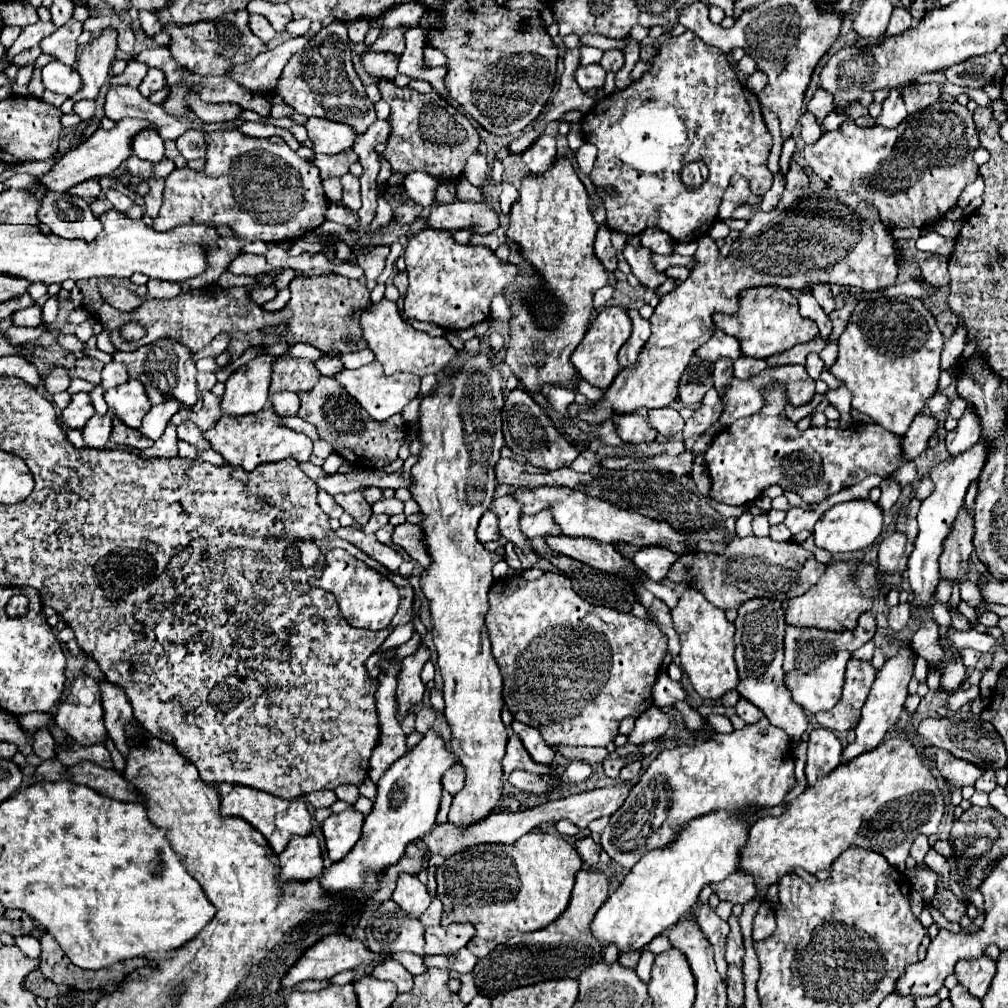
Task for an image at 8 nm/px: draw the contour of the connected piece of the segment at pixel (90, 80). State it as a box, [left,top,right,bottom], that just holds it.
[74,28,118,100]

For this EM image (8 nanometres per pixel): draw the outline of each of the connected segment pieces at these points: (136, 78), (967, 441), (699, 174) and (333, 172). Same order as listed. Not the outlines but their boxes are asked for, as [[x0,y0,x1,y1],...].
[[110,60,148,86],[944,408,982,456],[682,162,708,188],[312,150,358,178]]

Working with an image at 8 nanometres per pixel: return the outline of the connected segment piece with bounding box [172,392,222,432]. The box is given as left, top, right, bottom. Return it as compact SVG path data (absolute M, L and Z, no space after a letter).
M202 392L202 406L200 406L200 410L186 408L186 410L178 412L172 420L178 420L176 424L180 424L184 420L190 420L204 432L204 430L212 428L216 424L216 420L222 416L222 412L218 412L218 404L220 404L218 396L214 396L212 392Z

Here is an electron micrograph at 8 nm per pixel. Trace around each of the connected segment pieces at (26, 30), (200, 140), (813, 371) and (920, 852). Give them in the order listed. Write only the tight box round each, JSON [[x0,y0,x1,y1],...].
[[4,20,56,68],[176,132,204,160],[806,352,824,380],[910,836,930,862]]

